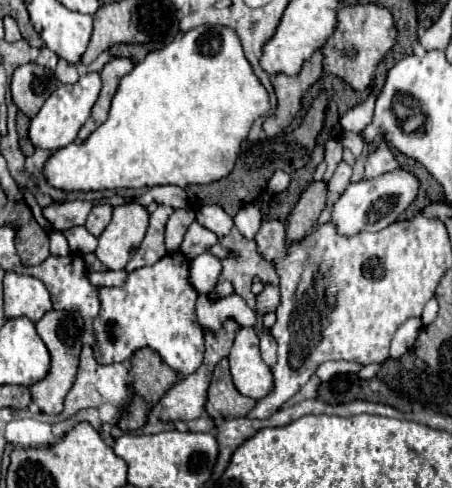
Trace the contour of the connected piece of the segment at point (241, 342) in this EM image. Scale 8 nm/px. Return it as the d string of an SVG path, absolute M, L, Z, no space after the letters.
M242 327L236 333L232 351L228 355L230 373L236 389L252 399L262 399L274 389L272 369L262 361L258 337L254 329Z

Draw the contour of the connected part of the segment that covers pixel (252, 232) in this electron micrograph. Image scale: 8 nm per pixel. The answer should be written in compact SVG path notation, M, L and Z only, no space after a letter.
M246 205L238 211L238 215L234 217L234 225L238 227L238 231L248 239L252 241L260 229L260 223L262 223L262 215L260 215L260 209L254 207L254 205Z

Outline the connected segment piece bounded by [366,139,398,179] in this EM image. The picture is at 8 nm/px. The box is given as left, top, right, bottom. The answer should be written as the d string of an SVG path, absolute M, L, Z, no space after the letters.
M384 139L378 141L378 149L374 153L368 155L368 163L366 163L366 179L374 179L380 177L382 173L388 173L390 169L396 169L398 163L394 159L394 155L390 153L390 147Z

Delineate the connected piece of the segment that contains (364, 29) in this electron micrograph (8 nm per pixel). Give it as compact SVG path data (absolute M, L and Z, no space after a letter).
M348 5L340 7L338 11L338 27L334 35L326 41L322 47L324 51L324 69L346 83L350 83L354 89L364 91L374 75L376 65L386 57L386 53L396 43L396 23L388 9L376 7L376 5Z

